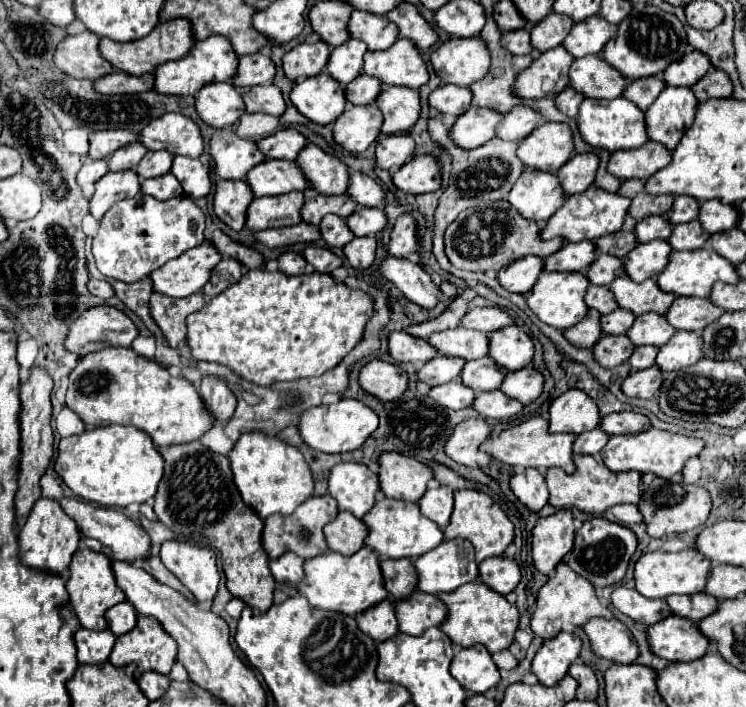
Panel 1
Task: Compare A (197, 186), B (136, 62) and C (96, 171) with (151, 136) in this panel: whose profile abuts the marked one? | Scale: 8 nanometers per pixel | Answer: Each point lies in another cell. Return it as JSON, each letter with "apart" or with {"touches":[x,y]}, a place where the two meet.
{"A":{"touches":[186,156]},"B":"apart","C":"apart"}

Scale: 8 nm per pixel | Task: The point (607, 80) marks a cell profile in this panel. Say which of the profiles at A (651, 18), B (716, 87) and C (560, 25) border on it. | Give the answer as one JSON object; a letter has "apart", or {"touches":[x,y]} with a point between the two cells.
{"A":{"touches":[613,68]},"B":"apart","C":"apart"}

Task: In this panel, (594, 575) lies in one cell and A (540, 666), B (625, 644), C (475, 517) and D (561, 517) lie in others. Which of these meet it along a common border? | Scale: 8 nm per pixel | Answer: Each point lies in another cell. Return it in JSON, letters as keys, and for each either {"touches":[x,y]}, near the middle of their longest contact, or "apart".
{"A":"apart","B":"apart","C":"apart","D":{"touches":[572,545]}}

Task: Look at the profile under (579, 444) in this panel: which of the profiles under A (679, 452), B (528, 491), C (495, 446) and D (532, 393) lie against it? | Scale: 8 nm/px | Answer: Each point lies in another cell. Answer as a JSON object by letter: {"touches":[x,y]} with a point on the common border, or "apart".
{"A":{"touches":[603,446]},"B":"apart","C":{"touches":[572,445]},"D":"apart"}

